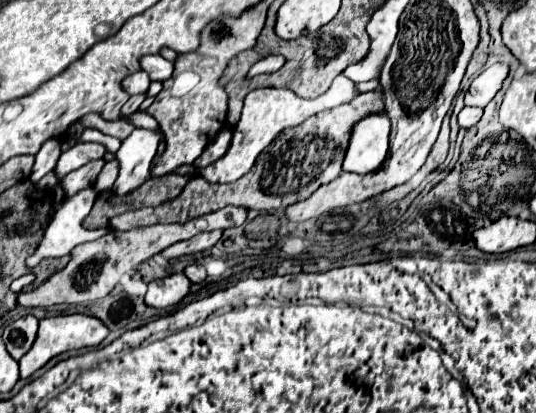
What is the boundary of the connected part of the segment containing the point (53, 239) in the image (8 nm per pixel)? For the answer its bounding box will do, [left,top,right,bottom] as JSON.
[27,189,99,267]

